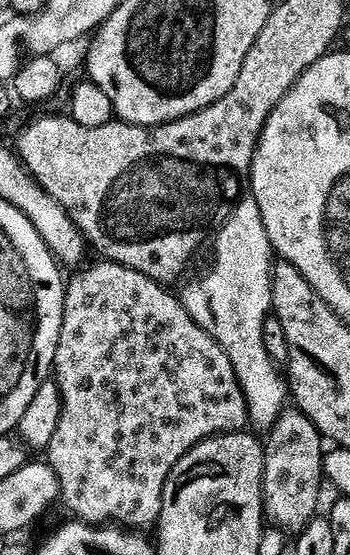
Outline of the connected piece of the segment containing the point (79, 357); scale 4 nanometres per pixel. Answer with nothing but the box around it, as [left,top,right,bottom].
[45,261,249,533]

